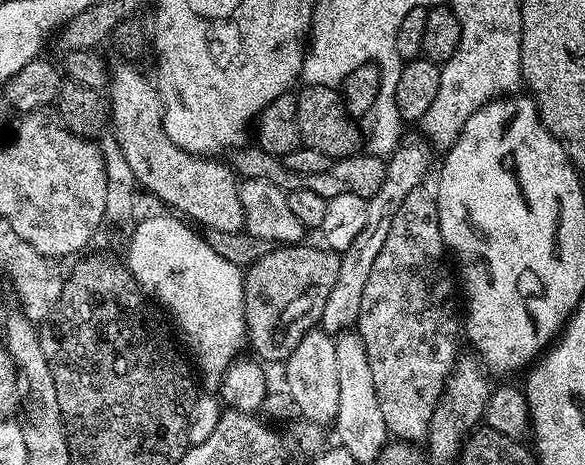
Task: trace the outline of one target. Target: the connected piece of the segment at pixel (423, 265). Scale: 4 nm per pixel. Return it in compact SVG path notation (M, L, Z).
M424 185L416 186L411 192L407 192L406 198L403 199L403 204L399 207L399 213L396 214L395 220L391 220L391 236L387 236L387 241L383 243L383 249L379 251L379 256L375 259L375 265L371 268L371 276L367 280L367 284L363 288L363 304L361 305L361 311L359 312L359 316L357 317L357 321L355 323L356 333L361 335L361 339L363 340L363 344L367 348L367 360L371 364L371 376L375 380L375 392L379 396L379 409L383 411L383 420L387 424L387 428L389 429L390 435L396 436L402 442L412 442L414 444L421 444L428 439L429 436L429 421L431 420L433 413L435 412L435 408L439 404L439 400L441 399L441 393L445 390L445 383L449 381L449 378L453 375L453 367L457 365L457 360L459 357L459 351L457 351L457 334L462 333L463 326L459 321L459 306L453 303L453 286L455 290L455 282L449 279L449 270L445 267L445 257L447 258L447 251L445 249L445 241L443 240L443 236L441 235L441 229L439 228L439 212L437 211L437 196L436 193L432 189L425 190L426 187Z

